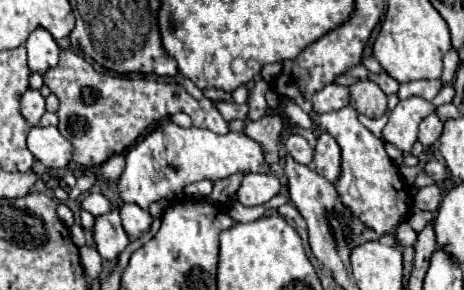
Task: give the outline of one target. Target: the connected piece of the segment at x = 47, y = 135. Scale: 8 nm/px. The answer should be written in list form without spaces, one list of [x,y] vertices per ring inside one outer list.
[[[53,126],[31,128],[27,136],[27,148],[47,168],[67,168],[71,162],[71,142]]]

